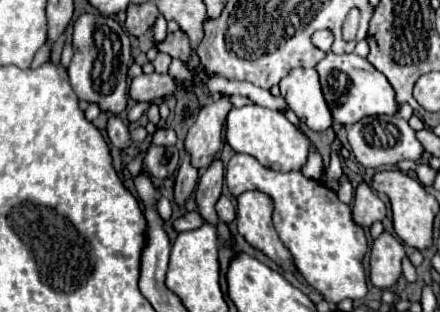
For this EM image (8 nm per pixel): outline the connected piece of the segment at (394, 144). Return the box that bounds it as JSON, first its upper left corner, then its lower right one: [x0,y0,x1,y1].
[347,115,423,169]

